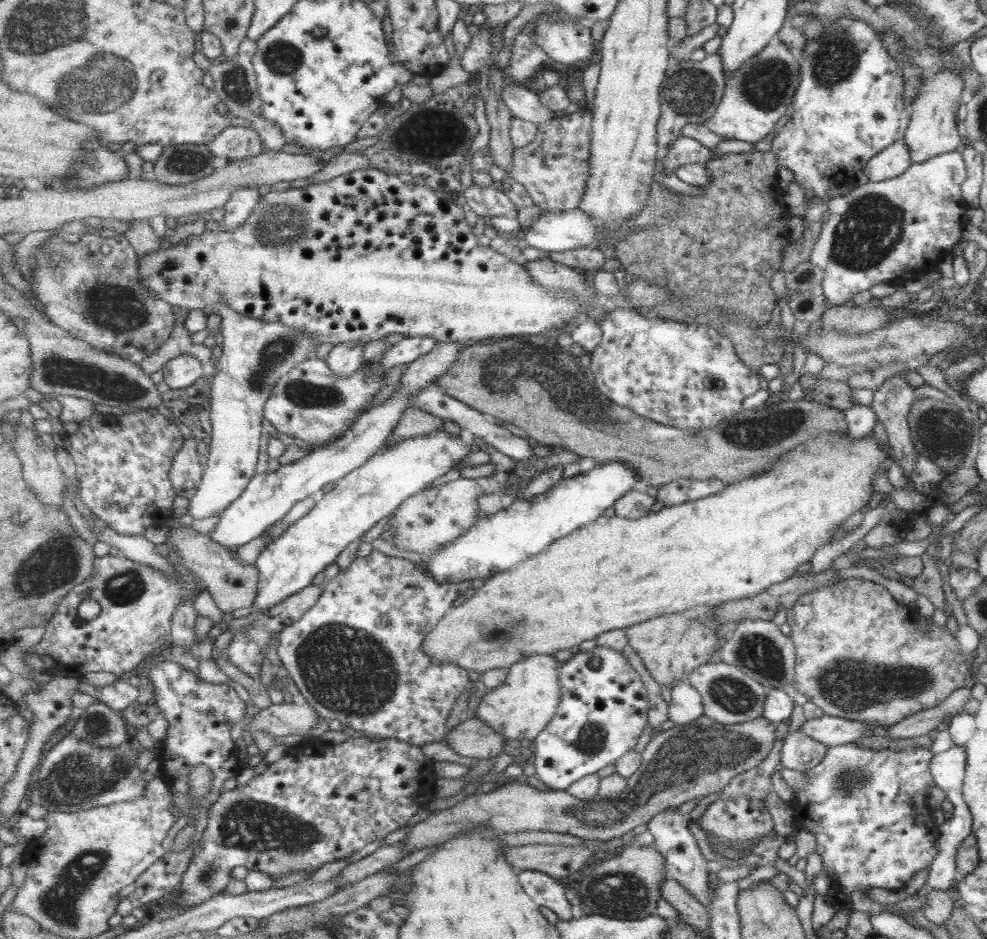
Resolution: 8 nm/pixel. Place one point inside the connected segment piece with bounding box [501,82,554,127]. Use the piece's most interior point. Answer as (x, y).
(524, 103)

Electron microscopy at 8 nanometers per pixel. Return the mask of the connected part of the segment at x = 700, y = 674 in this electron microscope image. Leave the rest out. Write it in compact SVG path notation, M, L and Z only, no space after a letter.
M703 663L688 678L689 682L699 691L703 702L703 716L711 718L719 724L737 724L749 722L762 716L766 690L756 680L743 674L736 666L724 663Z

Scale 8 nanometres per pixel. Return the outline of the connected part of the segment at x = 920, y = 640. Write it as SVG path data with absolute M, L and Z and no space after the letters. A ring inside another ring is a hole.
M859 578L837 580L827 586L820 586L811 592L806 592L787 610L785 622L790 628L788 637L793 643L796 656L794 660L794 677L790 690L792 693L803 694L807 701L812 702L822 710L823 715L866 722L873 724L873 726L881 725L887 728L889 725L899 722L899 719L905 718L914 712L937 706L944 698L947 698L947 695L952 690L964 686L963 678L965 678L965 673L968 672L967 666L970 654L962 655L959 653L955 634L953 636L949 633L945 625L942 627L935 625L930 617L926 619L917 614L917 612L915 612L915 617L911 617L908 606L902 605L901 602L896 602L885 587L872 581L865 581L865 579Z

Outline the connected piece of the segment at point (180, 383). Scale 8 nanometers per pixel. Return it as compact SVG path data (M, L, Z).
M183 354L173 358L163 370L164 382L171 389L189 388L203 377L203 366L195 356Z

